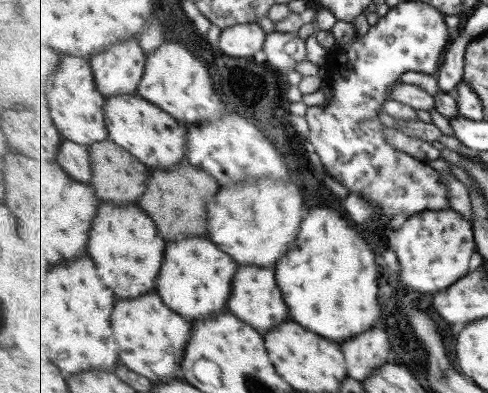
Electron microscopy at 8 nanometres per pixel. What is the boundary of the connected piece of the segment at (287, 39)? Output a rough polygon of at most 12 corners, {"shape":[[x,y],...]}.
{"shape":[[272,32],[264,41],[272,68],[294,70],[306,60],[306,42]]}

